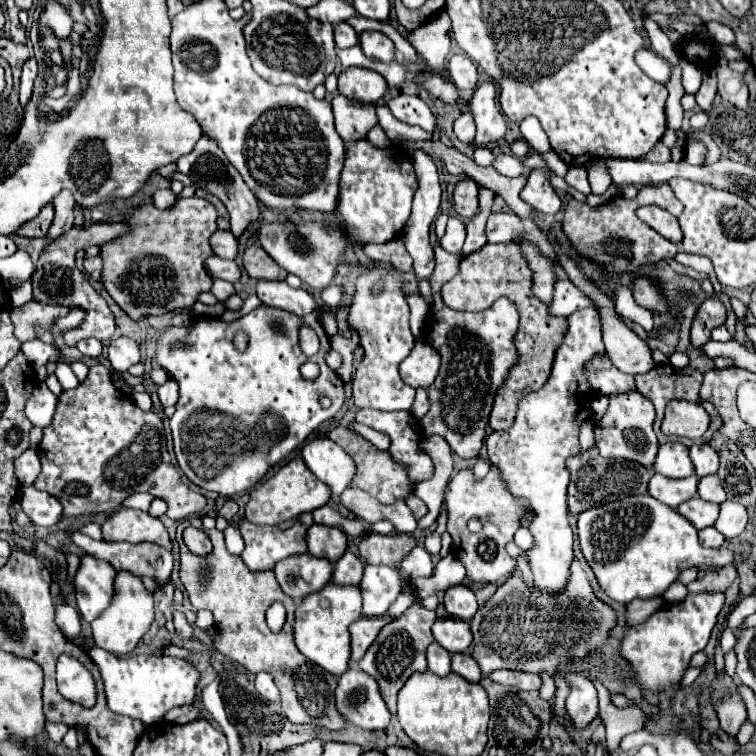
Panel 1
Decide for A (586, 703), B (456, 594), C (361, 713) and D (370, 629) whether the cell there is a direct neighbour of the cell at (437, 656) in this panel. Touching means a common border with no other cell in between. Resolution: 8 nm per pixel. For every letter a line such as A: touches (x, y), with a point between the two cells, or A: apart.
A: apart
B: apart
C: apart
D: apart

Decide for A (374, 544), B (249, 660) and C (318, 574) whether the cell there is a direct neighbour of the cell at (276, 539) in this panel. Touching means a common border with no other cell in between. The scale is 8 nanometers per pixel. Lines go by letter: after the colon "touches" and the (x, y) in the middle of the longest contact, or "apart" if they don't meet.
A: apart
B: touches (253, 570)
C: touches (287, 557)

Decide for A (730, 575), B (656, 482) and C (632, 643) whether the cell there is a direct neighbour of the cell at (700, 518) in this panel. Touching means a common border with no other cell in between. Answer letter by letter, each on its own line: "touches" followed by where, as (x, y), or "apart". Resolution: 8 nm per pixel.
A: apart
B: touches (685, 500)
C: apart

